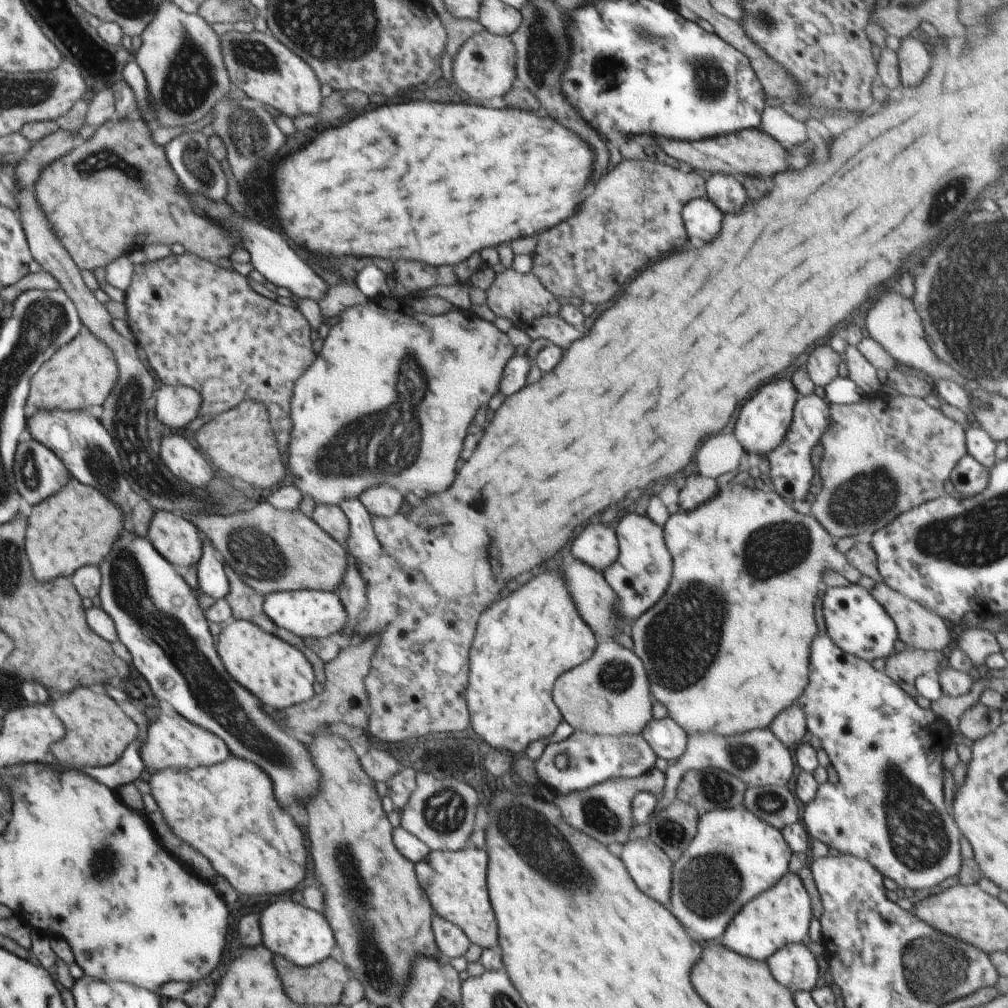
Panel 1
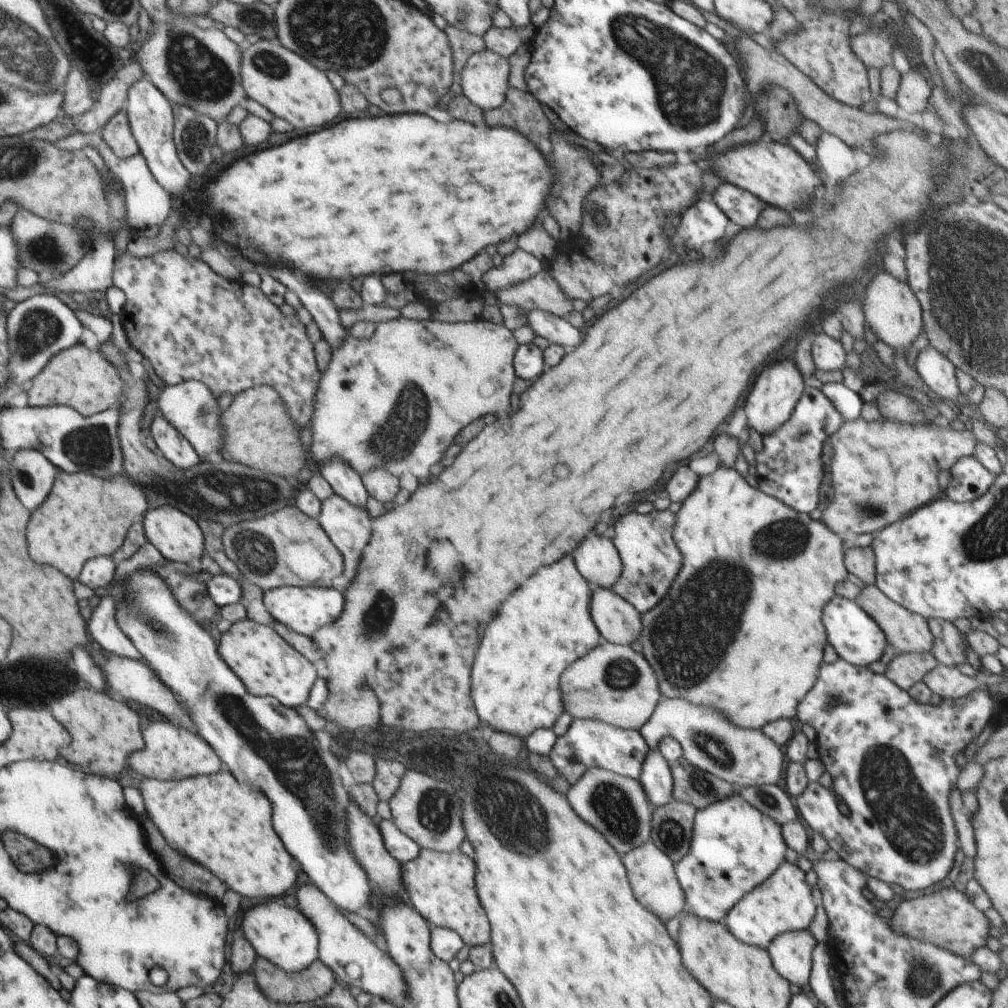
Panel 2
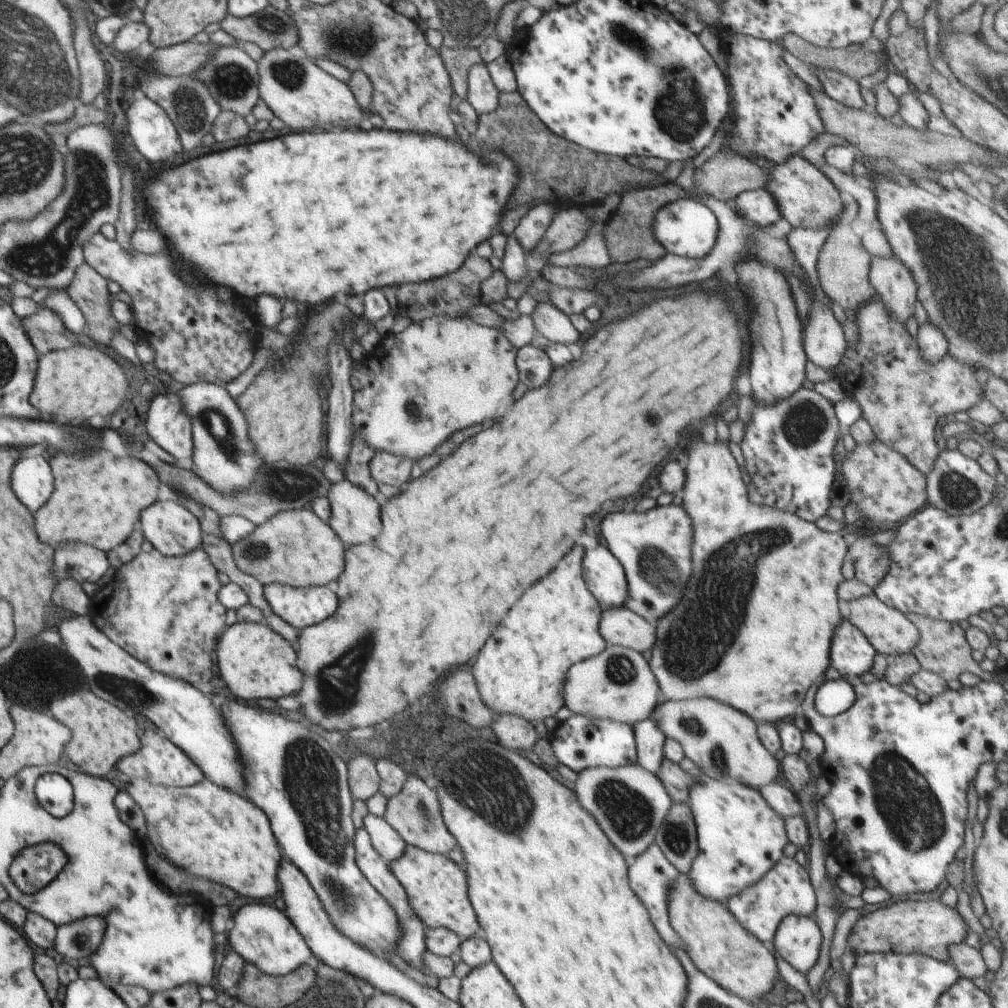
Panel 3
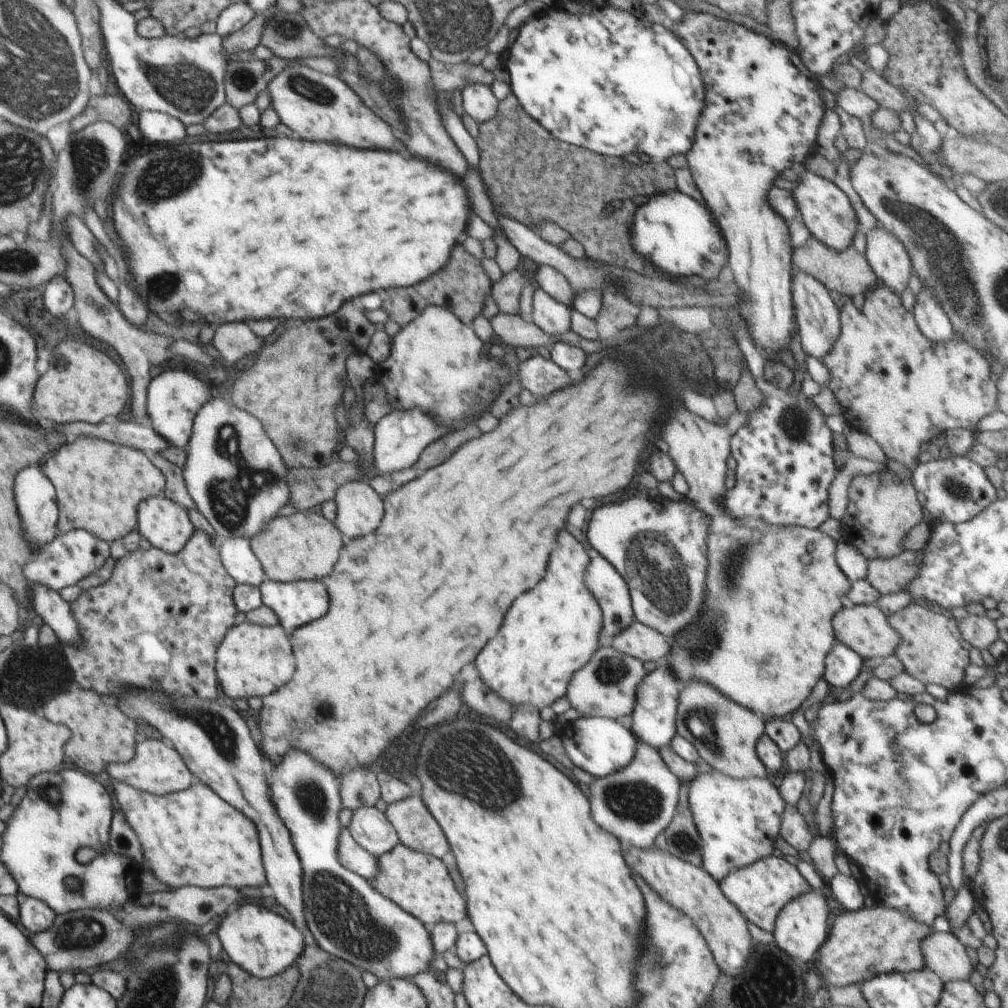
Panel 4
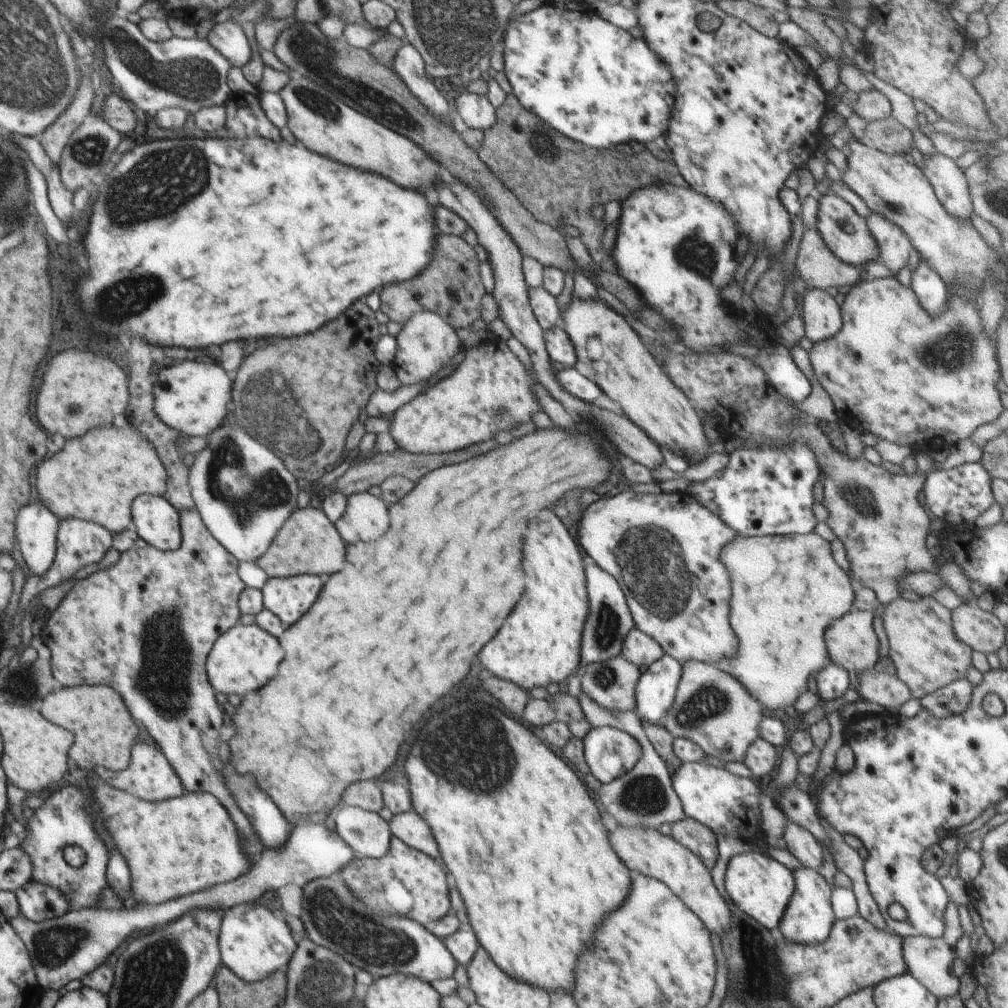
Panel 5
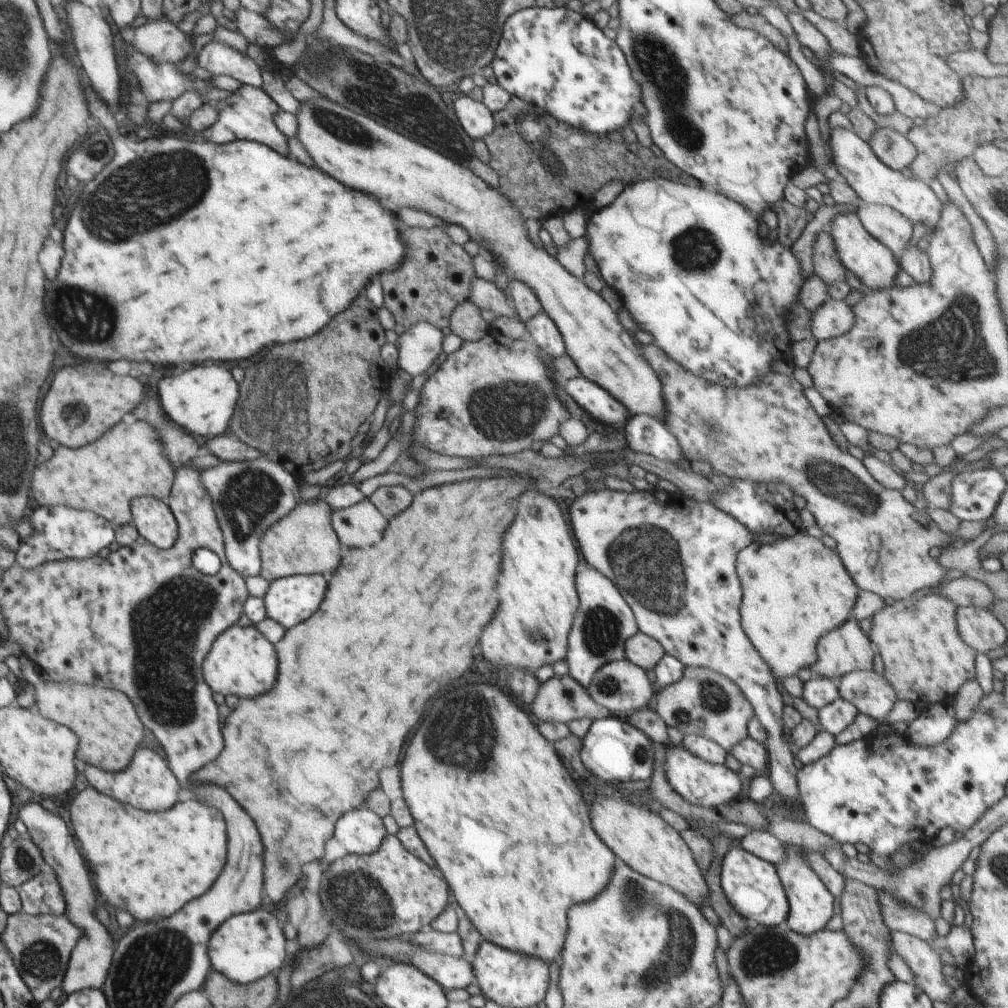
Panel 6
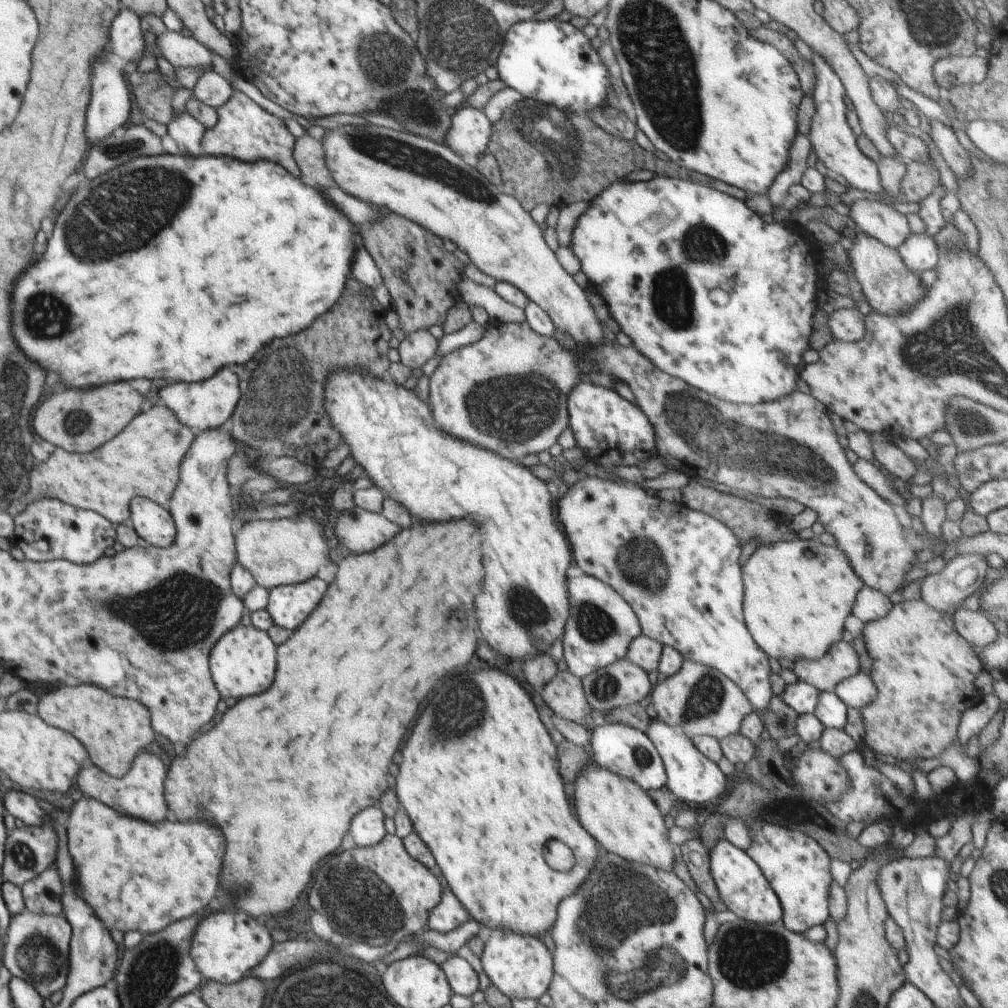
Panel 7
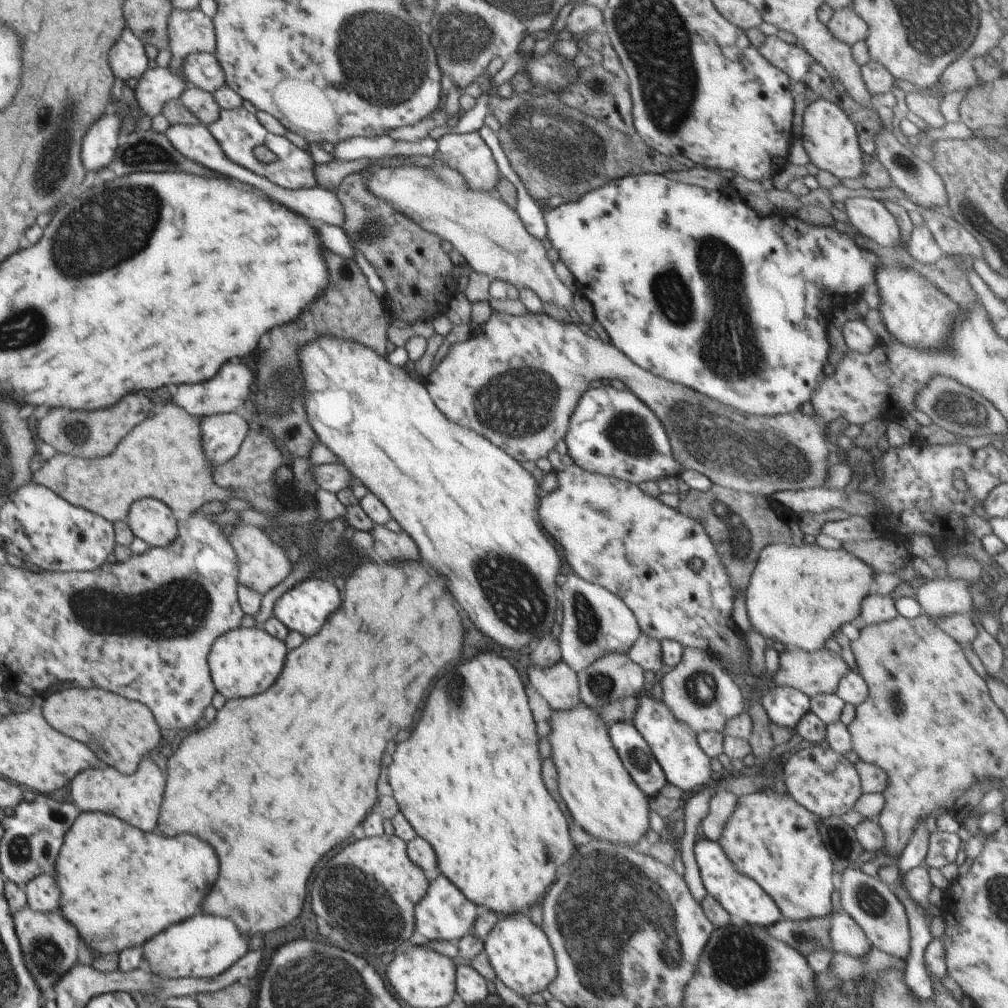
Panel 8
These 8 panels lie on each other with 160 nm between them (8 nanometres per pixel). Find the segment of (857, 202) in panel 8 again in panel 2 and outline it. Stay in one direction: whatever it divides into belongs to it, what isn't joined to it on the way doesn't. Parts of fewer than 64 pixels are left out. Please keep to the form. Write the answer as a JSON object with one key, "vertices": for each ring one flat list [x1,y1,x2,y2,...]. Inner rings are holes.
{"vertices":[[886,269,878,272,872,278,872,281,866,288,866,299,863,301,865,312,866,327,873,330,878,339,885,342,893,349,898,346,909,348,914,342,923,328,922,309,917,296,910,288,907,281,901,281]]}

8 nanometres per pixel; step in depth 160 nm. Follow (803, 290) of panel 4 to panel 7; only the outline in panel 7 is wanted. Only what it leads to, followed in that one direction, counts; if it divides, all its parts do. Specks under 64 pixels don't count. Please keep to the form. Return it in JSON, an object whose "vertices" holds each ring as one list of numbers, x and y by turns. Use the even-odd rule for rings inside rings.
{"vertices":[[838,308,829,315,832,336,843,342,858,342,866,334,865,316,857,308]]}

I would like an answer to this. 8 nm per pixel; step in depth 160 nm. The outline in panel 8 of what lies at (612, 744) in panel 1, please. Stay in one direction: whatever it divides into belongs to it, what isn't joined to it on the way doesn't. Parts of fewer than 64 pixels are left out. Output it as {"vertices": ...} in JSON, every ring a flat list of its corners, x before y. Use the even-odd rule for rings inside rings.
{"vertices":[[612,723,608,727,612,744,631,779,648,797,655,797,667,784,663,768,633,723]]}

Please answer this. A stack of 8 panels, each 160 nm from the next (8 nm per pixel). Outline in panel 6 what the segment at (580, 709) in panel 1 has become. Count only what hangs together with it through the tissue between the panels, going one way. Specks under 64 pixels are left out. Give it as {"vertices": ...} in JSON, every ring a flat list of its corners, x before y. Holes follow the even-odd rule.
{"vertices":[[626,658,609,662,599,668,586,689,595,703,607,708,615,717,623,717,638,709,652,706,656,694,656,688,648,679,646,671]]}

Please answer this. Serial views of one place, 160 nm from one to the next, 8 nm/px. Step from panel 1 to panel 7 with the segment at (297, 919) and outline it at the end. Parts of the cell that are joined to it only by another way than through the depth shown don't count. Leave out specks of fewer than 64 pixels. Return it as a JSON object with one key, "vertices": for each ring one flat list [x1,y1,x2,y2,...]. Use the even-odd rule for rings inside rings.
{"vertices":[[232,908,210,912,202,922,198,922,190,946,190,956,194,958,194,964,202,974,202,979,230,985,244,977,253,976,254,966,266,960,268,952,272,952,274,948,272,934,264,928,268,926,260,926,254,922,254,918]]}

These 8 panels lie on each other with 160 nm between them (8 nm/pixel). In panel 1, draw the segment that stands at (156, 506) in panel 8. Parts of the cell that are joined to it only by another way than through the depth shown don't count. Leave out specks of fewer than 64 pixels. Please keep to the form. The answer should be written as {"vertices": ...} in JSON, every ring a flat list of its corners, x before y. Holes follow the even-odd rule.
{"vertices":[[156,511,146,538,174,567,181,571,196,564,203,555,203,536,192,520,172,511]]}

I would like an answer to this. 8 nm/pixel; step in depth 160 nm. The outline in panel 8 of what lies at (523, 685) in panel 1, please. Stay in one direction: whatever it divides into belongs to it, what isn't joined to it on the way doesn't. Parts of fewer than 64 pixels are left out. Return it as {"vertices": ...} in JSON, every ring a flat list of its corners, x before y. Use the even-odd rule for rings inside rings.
{"vertices":[[320,336,320,338,310,340,308,344,304,344,298,350,298,362,302,368,302,376,304,376,304,408,306,408,308,424,315,432,317,440,338,457,338,461,353,474,357,483,363,484,378,497,378,500,382,501,382,504,390,511,391,518,401,526,401,530,406,530,412,536,412,540,418,544,424,562,434,572,446,576,452,596,466,610,472,624,476,624,478,630,482,630,486,636,490,636,500,646,506,646,512,650,518,650,526,644,532,646,542,635,550,633,555,622,556,574,558,574,562,560,560,560,558,550,554,546,555,542,538,520,539,500,536,493,540,488,532,475,505,450,490,444,490,440,486,440,478,432,458,426,458,424,452,424,432,404,432,400,426,392,425,381,415,380,405,367,393,365,387,357,379,355,375,350,370,350,358,342,340,340,334,336]]}

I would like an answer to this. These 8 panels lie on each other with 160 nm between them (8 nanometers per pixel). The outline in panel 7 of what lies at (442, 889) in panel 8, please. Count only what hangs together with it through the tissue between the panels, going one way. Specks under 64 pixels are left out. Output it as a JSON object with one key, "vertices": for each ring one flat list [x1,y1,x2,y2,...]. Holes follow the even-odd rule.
{"vertices":[[442,876,439,882,443,889,442,898,440,904,430,912,427,928,440,933,448,933,466,923,470,917,466,908,462,907,461,902,451,892,446,878]]}

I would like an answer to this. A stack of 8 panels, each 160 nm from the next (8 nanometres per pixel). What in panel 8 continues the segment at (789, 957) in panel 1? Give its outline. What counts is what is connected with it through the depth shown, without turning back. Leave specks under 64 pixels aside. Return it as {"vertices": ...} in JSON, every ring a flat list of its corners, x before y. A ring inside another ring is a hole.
{"vertices":[[756,791,738,797,737,807,724,823,721,837,717,840,728,860,738,873,755,880,778,905,783,917,801,921,826,916,833,910,831,901,836,890,837,875,819,832,819,816,798,804,787,792]]}

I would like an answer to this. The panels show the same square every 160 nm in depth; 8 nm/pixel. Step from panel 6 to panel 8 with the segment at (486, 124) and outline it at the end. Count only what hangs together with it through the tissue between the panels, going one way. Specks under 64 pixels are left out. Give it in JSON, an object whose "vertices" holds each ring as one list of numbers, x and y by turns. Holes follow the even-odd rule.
{"vertices":[[478,131,444,135,436,141,431,154,438,162,446,162,448,166,452,166,458,172,462,172,470,190,488,190,488,192,495,192,496,184,500,182,502,175,498,170,496,160]]}

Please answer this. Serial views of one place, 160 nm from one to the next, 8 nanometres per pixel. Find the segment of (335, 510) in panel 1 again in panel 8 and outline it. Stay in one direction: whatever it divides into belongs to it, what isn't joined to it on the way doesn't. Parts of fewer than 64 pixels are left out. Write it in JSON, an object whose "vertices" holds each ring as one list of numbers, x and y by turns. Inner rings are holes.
{"vertices":[[376,525,369,532,374,537,374,552,384,562,410,562,420,560,414,540,404,531,399,533,388,530,384,525]]}

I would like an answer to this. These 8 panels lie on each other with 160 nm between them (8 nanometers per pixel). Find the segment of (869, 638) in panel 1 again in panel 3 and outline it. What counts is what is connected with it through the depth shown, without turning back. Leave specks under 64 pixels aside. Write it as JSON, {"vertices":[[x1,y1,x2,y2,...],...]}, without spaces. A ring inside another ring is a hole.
{"vertices":[[842,619,833,634,829,659,841,678,860,677,870,671,876,649,870,641,846,619]]}

